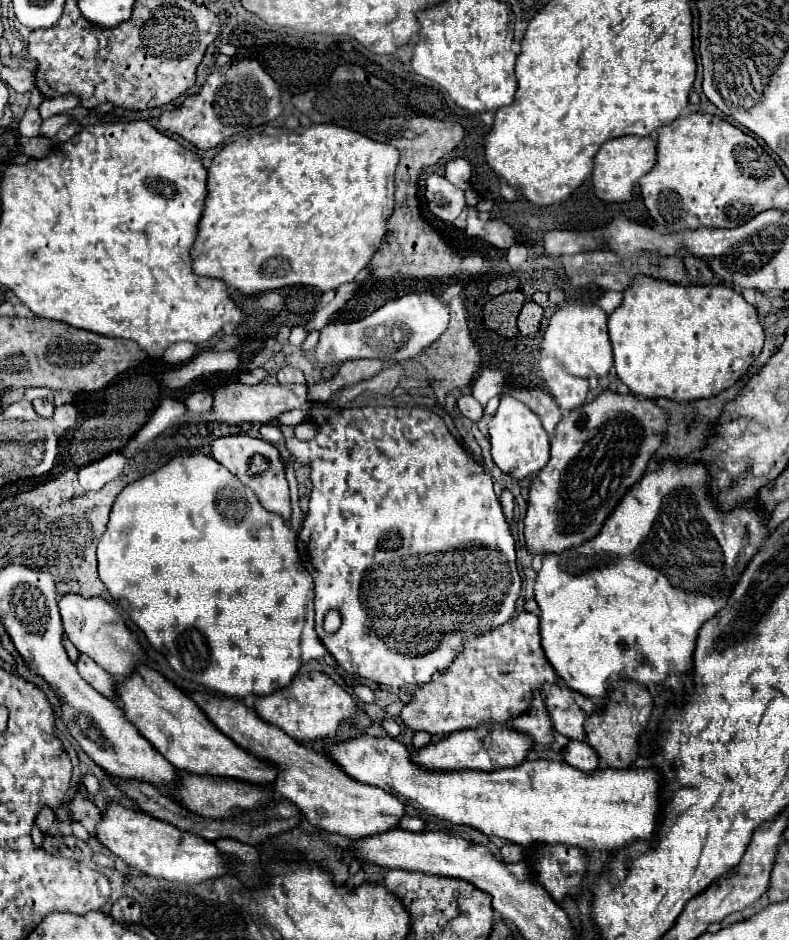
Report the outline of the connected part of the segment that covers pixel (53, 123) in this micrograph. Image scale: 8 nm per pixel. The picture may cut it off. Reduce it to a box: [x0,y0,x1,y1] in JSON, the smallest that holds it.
[42,114,74,138]

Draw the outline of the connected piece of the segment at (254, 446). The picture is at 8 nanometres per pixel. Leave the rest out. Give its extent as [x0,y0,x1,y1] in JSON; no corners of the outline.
[212,436,292,522]

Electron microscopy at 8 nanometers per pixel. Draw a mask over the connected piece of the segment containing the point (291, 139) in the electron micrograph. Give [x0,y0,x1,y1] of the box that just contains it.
[192,124,398,294]

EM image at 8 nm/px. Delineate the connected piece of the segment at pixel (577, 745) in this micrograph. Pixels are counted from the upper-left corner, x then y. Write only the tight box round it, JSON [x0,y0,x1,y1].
[564,742,598,774]

